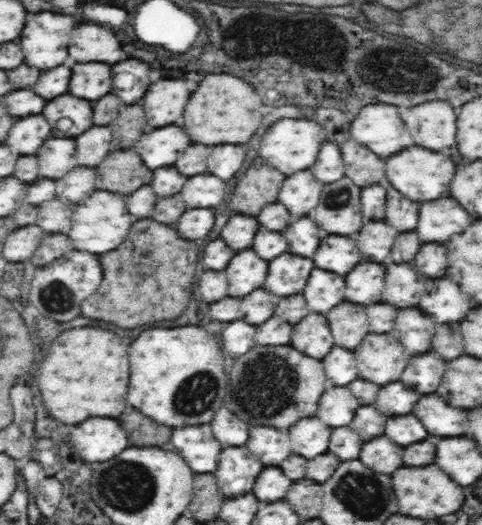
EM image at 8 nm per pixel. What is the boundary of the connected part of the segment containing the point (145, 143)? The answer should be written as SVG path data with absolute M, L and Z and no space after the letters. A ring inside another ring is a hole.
M178 126L156 128L150 134L144 134L138 142L134 142L134 150L142 156L148 168L162 168L174 164L178 156L190 146L188 134Z

